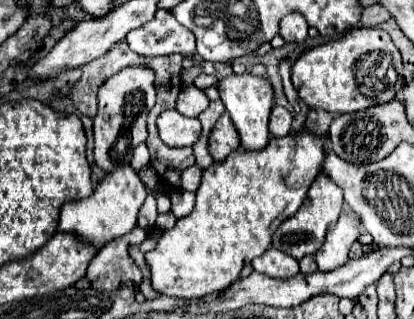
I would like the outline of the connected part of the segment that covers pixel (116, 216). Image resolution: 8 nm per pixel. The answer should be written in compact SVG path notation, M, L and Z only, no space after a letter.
M120 166L112 174L106 174L106 178L98 184L92 196L78 202L66 202L62 206L58 230L76 234L82 242L102 248L108 242L128 234L136 226L136 216L146 194L148 190L138 178L138 174L130 166Z

